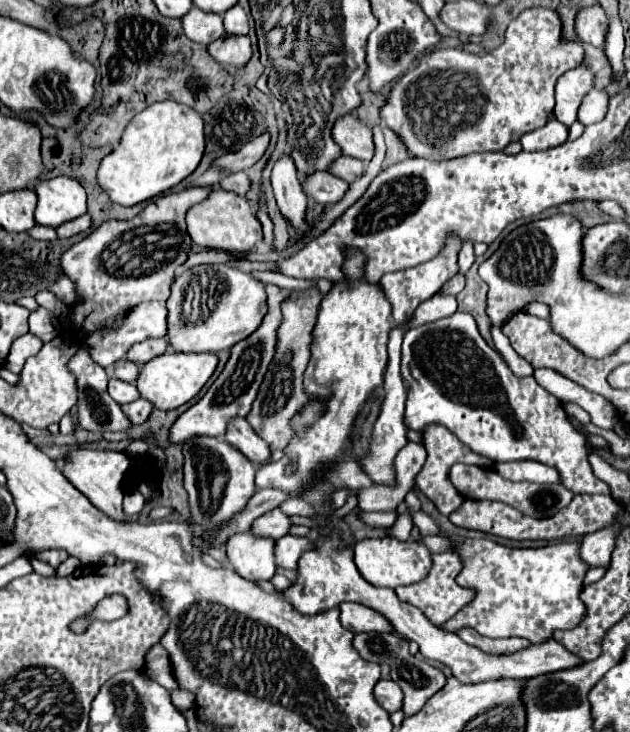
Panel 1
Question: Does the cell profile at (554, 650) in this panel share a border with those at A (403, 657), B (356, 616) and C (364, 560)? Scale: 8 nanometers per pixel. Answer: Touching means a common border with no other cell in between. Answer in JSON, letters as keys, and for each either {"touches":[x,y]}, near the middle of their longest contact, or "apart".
{"A":{"touches":[401,636]},"B":{"touches":[371,608]},"C":{"touches":[365,578]}}

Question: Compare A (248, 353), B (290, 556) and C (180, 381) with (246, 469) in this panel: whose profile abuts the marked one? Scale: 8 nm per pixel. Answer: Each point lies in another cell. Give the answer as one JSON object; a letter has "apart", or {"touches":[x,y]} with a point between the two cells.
{"A":{"touches":[202,436]},"B":"apart","C":"apart"}

